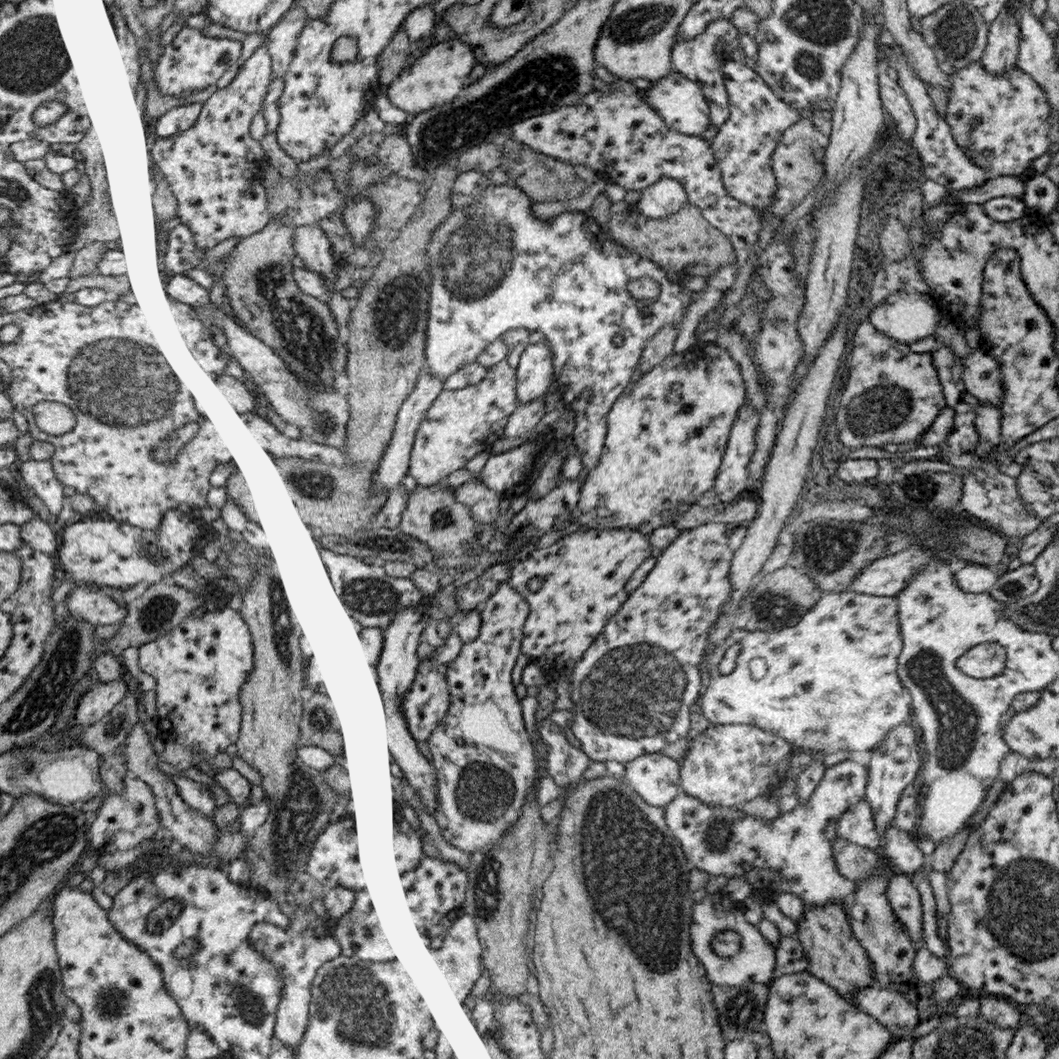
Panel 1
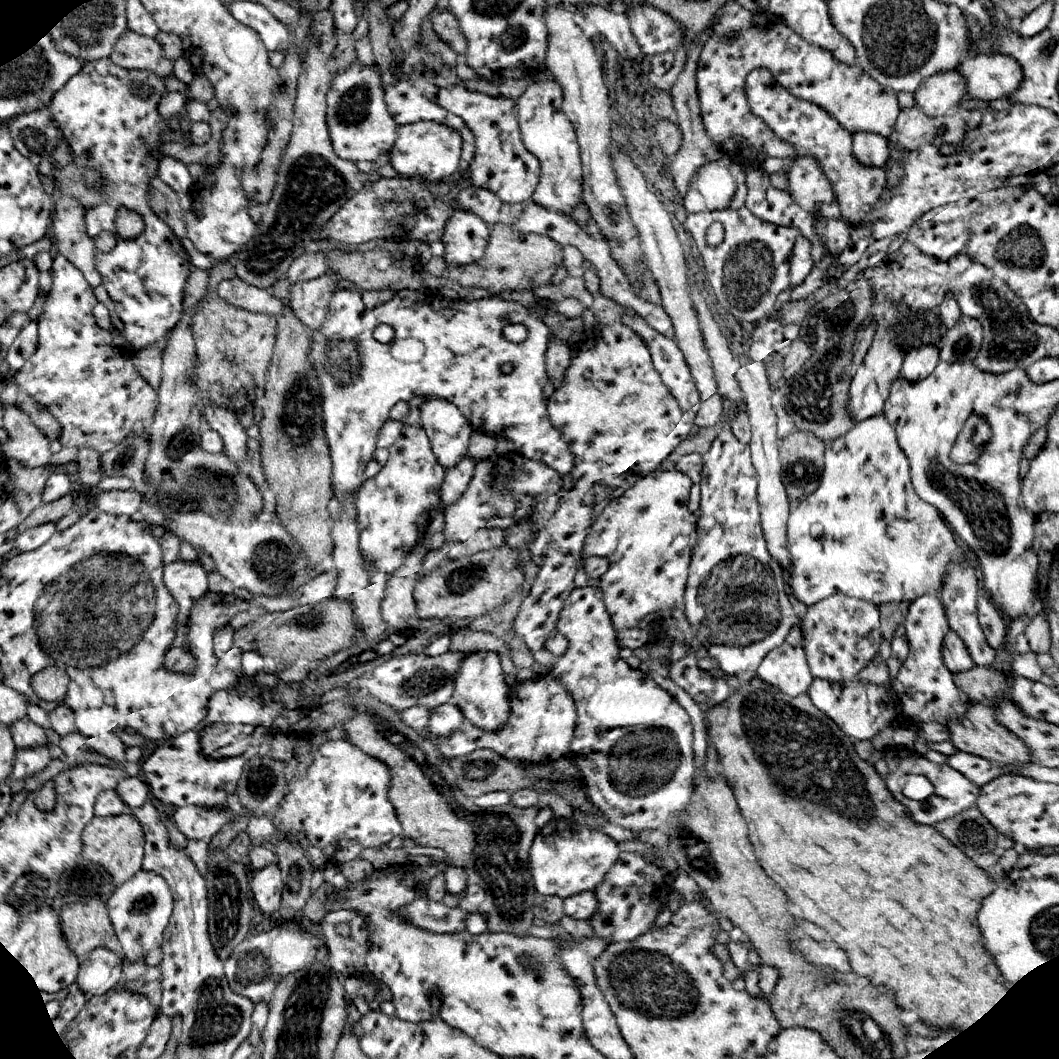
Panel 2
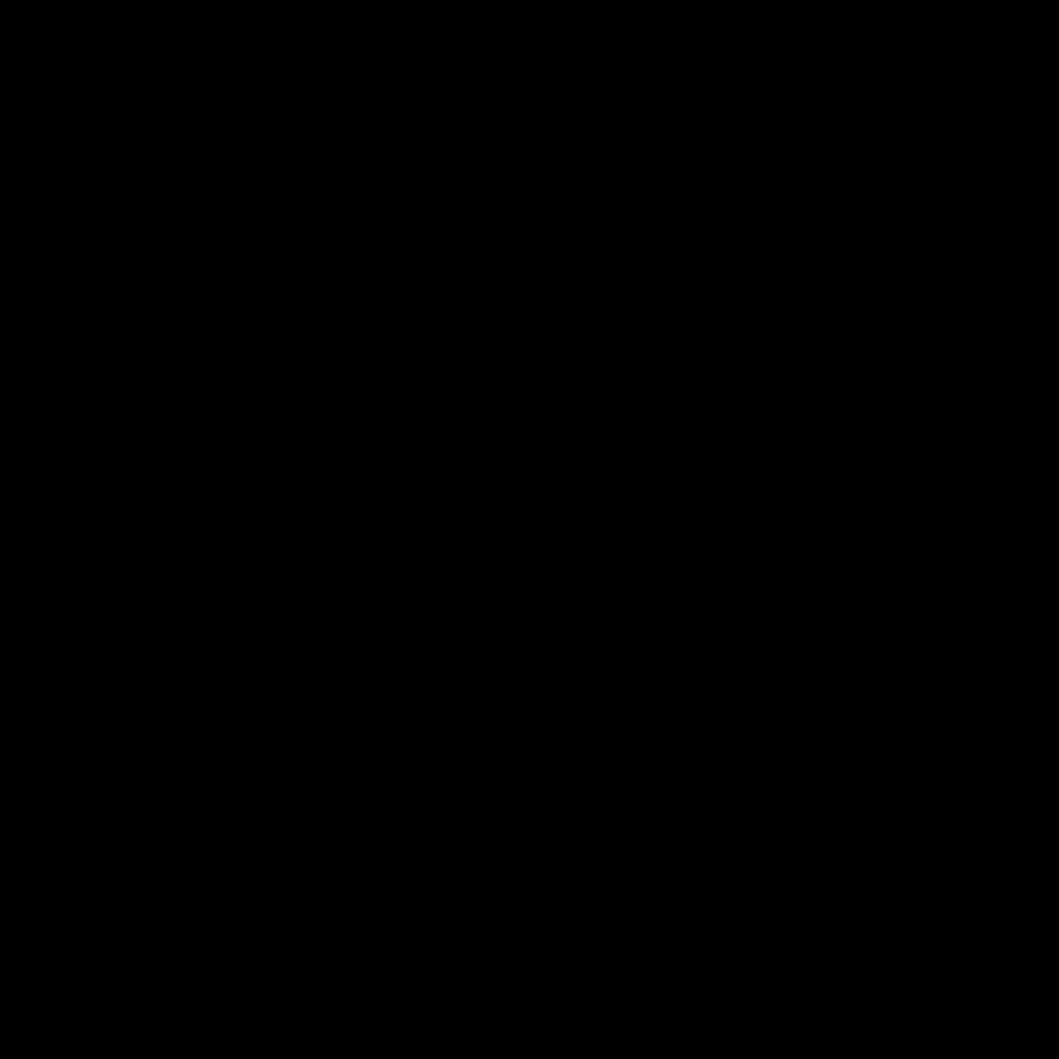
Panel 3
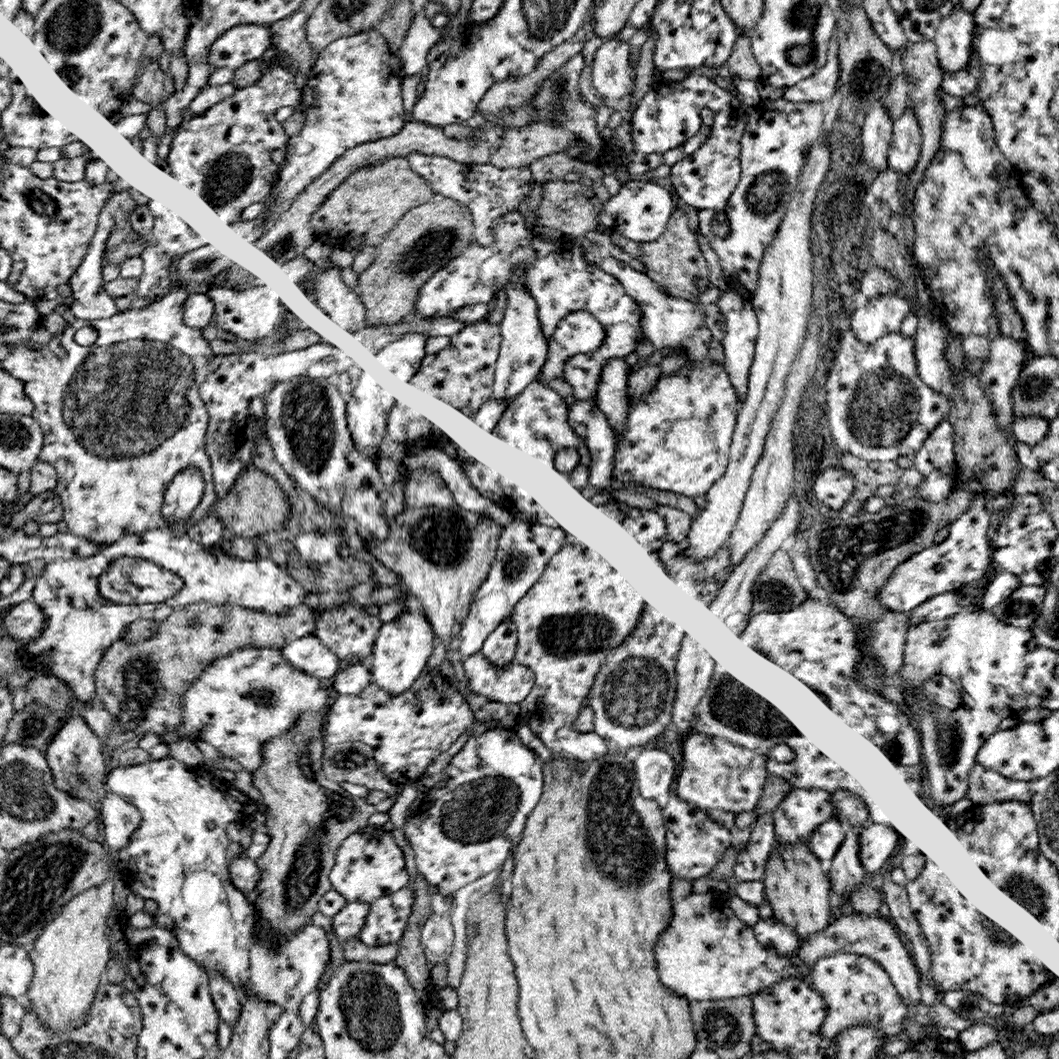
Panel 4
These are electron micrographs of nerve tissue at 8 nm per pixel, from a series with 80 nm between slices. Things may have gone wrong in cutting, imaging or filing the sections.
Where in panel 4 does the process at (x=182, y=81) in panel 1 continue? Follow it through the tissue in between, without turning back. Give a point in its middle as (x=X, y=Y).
(x=248, y=42)

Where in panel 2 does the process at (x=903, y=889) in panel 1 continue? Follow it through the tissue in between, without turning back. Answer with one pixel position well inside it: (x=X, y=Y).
(x=1039, y=702)

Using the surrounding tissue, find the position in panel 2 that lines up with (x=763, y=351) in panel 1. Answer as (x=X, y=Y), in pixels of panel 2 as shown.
(x=635, y=298)

